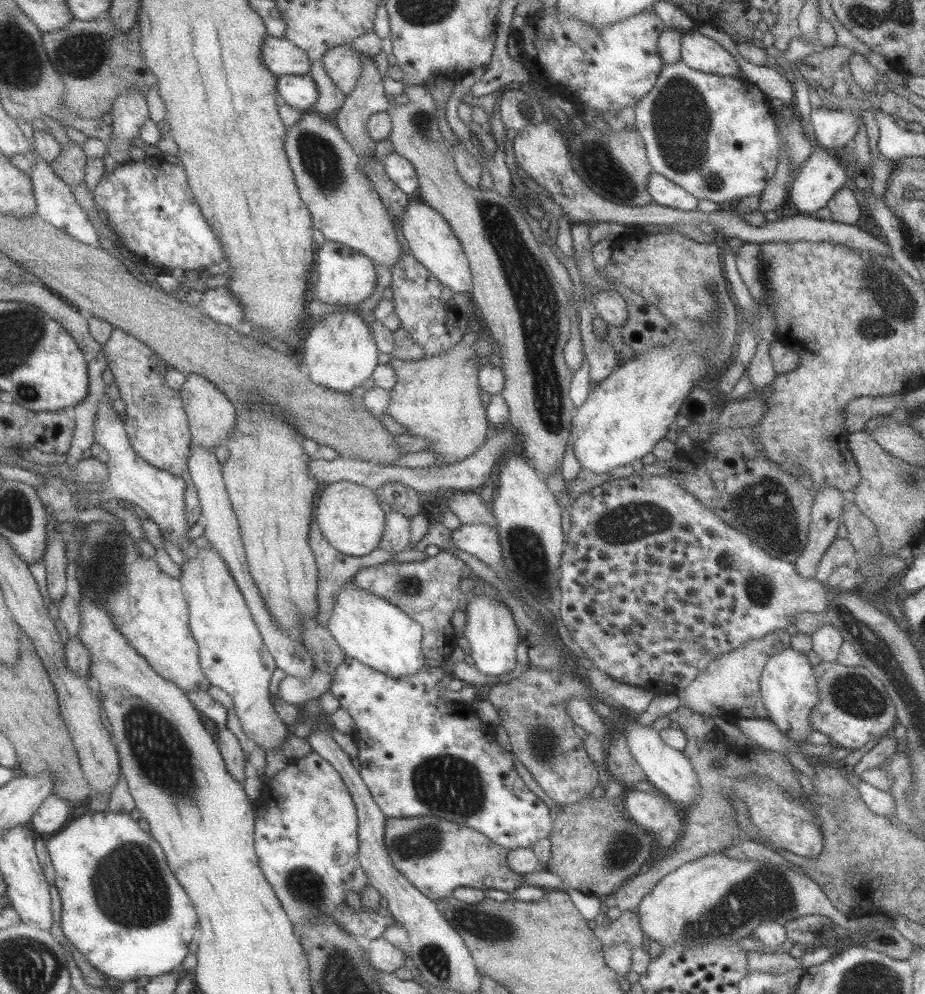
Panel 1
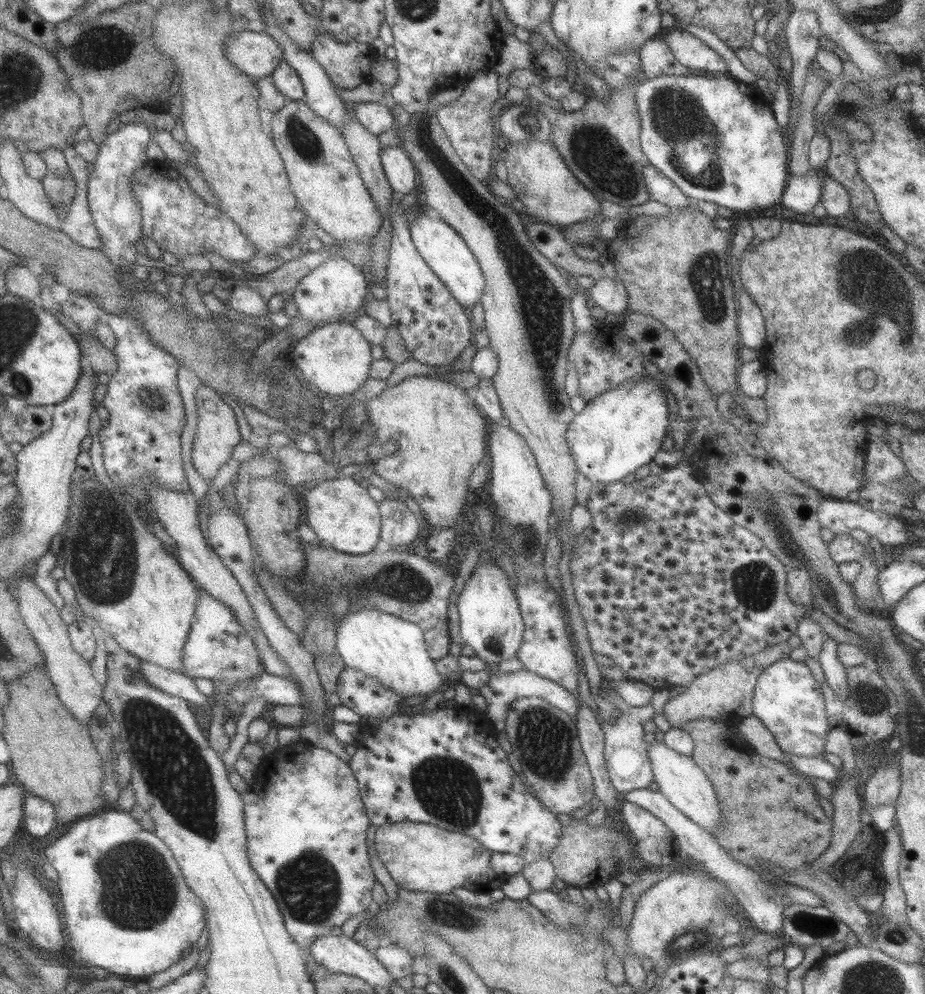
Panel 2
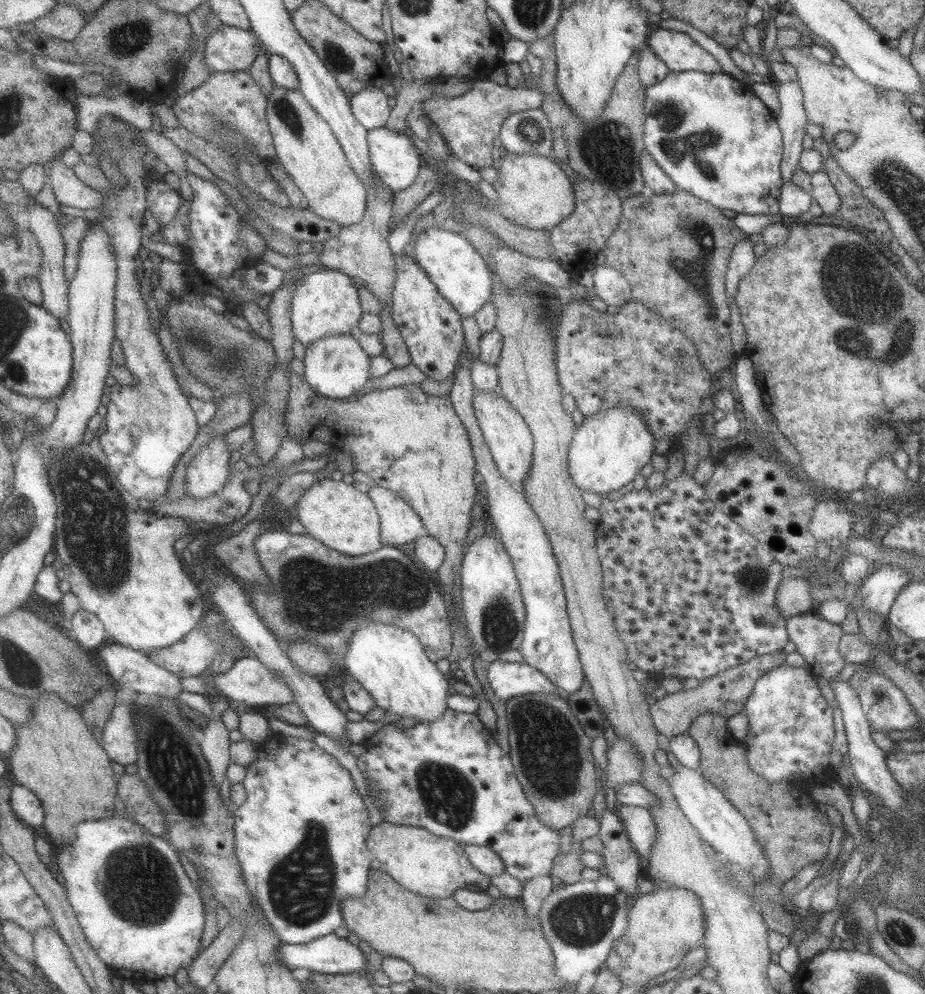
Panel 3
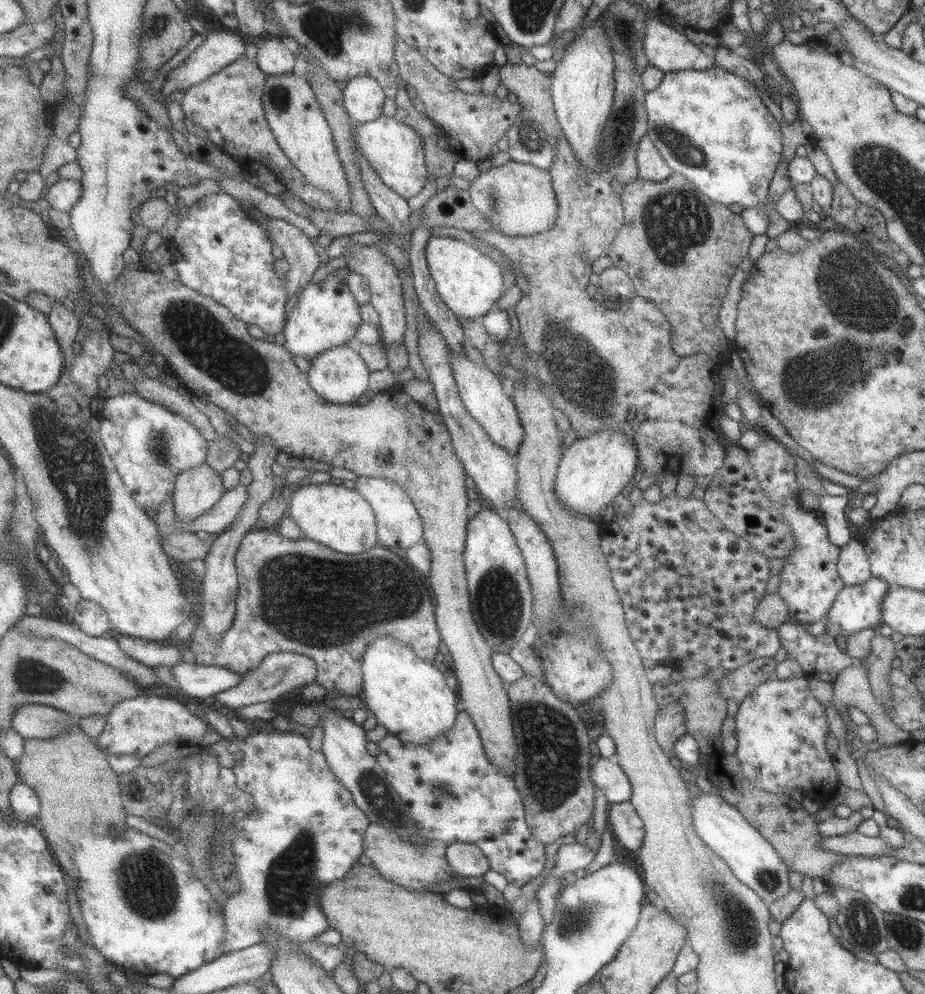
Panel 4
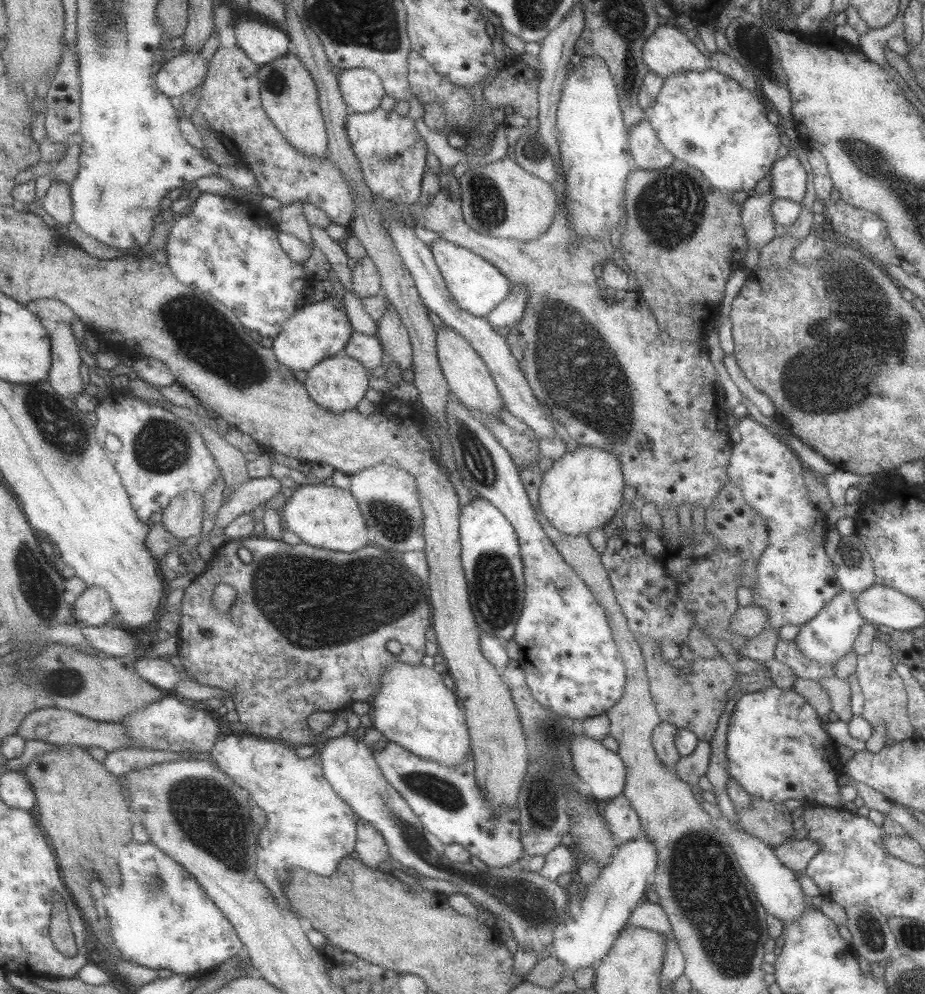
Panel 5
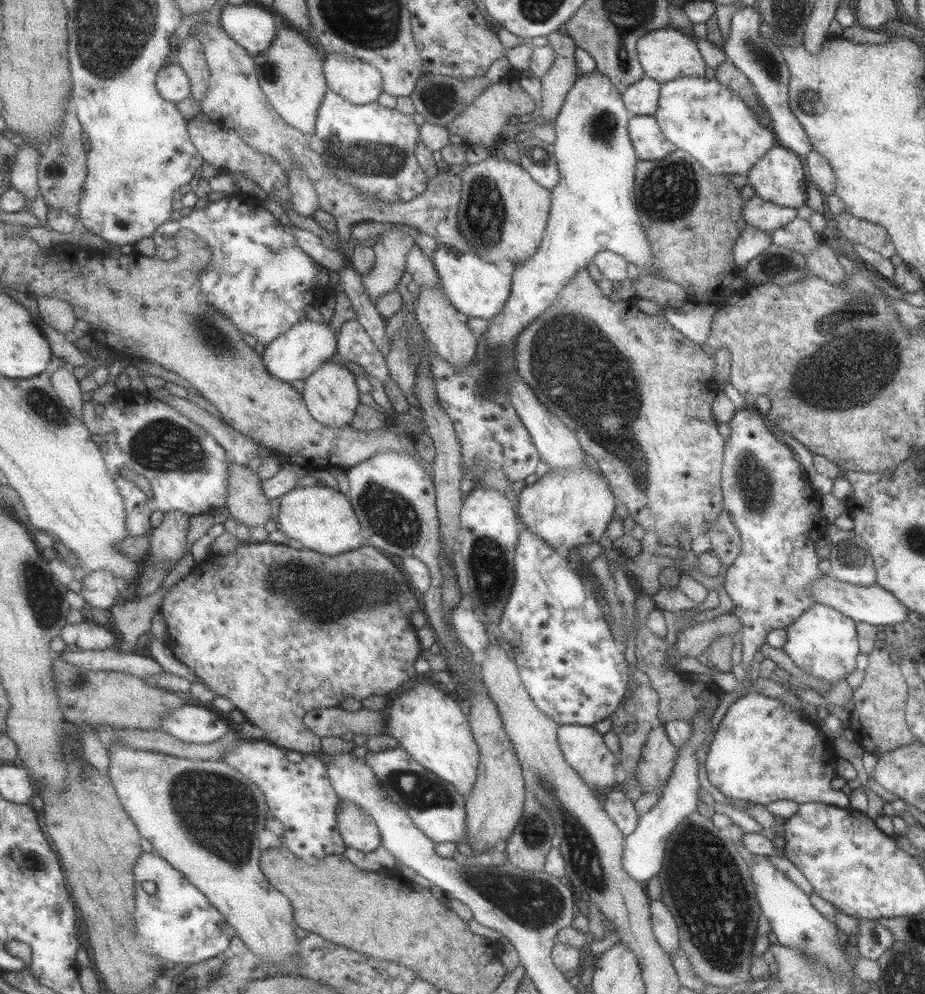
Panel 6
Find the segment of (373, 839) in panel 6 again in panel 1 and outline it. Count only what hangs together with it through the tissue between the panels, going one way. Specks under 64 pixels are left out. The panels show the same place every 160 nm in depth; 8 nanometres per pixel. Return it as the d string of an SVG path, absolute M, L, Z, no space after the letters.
M415 816L387 818L384 826L384 845L393 866L412 885L430 898L449 897L456 886L467 886L476 889L496 888L510 894L518 886L525 885L522 874L513 872L506 863L508 849L493 844L480 832L436 816Z

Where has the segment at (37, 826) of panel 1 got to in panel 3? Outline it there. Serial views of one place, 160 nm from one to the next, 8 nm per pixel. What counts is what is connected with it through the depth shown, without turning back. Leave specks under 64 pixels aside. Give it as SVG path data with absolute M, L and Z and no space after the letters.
M17 783L10 790L10 805L17 817L27 826L41 826L46 816L42 802L35 792Z

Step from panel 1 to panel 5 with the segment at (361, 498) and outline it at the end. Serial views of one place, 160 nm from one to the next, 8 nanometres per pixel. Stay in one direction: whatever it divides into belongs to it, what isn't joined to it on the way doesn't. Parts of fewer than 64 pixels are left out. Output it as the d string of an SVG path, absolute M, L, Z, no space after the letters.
M300 485L286 492L279 513L283 529L295 533L300 543L337 553L355 552L367 542L367 526L348 490L334 485Z

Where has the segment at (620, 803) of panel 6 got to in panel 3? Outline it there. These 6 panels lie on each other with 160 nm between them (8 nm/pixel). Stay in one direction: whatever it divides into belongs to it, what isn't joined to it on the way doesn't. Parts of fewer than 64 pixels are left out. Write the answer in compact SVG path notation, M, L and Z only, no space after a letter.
M624 806L617 809L632 849L640 858L647 860L652 842L655 840L655 823L645 808Z

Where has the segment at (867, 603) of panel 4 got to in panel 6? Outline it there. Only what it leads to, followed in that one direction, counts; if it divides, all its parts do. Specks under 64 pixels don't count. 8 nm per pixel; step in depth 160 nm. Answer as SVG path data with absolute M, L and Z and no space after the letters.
M815 603L784 628L786 639L780 649L799 671L833 686L856 670L855 659L860 652L855 623L833 608Z

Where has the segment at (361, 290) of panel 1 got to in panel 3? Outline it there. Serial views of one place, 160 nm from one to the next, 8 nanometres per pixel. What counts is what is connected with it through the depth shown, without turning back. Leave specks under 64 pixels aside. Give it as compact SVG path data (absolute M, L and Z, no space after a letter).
M327 269L304 275L293 291L291 299L291 329L297 342L304 347L332 334L351 334L362 313L360 300L350 276L341 271Z

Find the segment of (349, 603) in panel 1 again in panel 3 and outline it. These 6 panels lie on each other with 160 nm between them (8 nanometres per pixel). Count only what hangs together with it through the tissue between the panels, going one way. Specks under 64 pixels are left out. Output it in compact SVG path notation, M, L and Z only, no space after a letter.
M364 622L353 630L349 648L343 655L343 666L346 674L353 677L374 700L374 705L383 708L385 713L429 724L439 720L448 709L445 704L447 690L450 690L447 680L427 659L421 643L408 630L390 624Z

